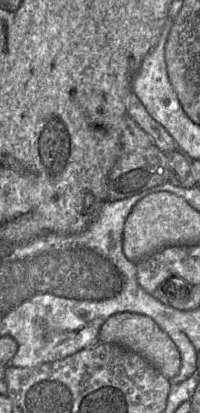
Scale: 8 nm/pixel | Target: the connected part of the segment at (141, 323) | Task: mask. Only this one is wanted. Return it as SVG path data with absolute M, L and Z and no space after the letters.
M128 311L111 315L100 328L99 342L117 344L139 354L168 379L180 371L181 355L178 347L148 315Z

